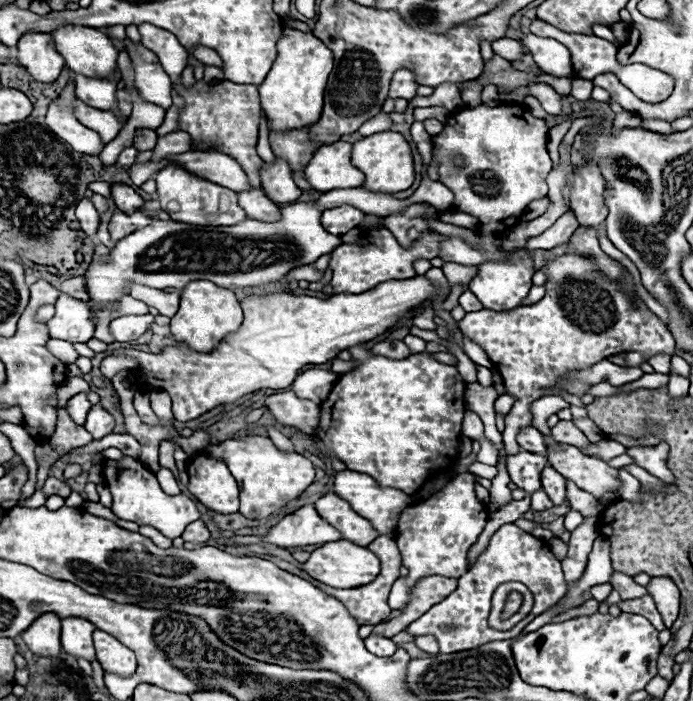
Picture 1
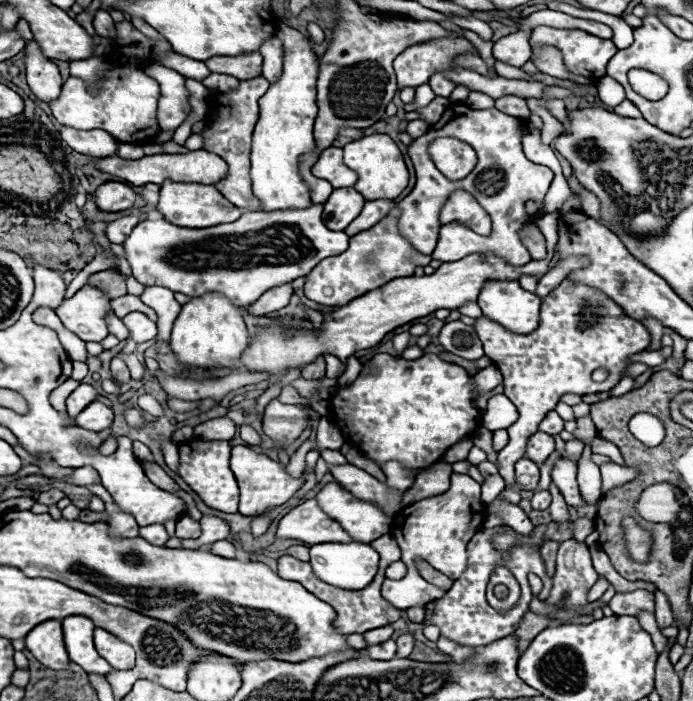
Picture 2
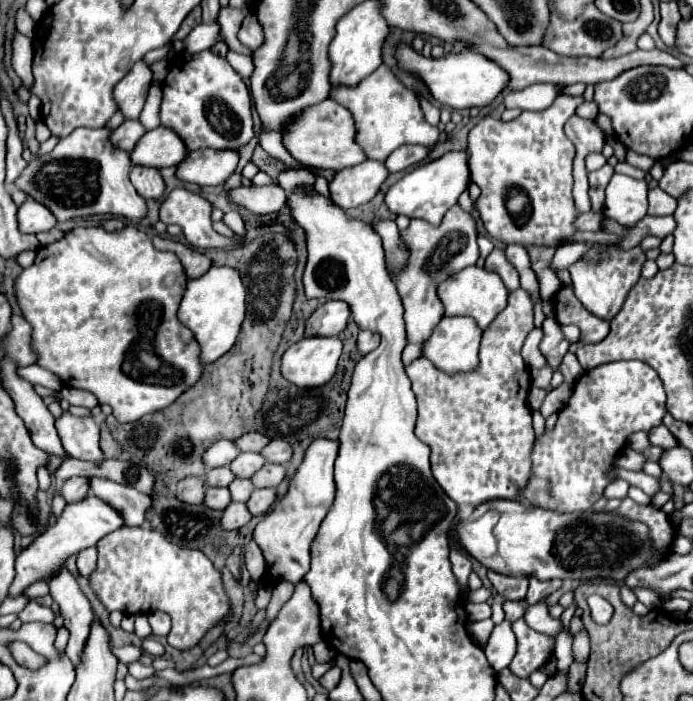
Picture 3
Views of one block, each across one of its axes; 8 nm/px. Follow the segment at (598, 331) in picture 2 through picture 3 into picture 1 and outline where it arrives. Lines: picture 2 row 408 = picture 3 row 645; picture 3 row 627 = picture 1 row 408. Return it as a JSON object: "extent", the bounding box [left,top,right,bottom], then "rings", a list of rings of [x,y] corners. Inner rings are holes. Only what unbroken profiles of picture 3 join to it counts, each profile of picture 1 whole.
{"extent":[458,254,676,454],"rings":[[[562,254],[562,256],[548,260],[540,270],[548,278],[546,296],[540,302],[532,306],[516,308],[516,310],[506,310],[506,312],[496,312],[496,310],[466,312],[466,316],[458,322],[462,334],[468,336],[474,344],[478,344],[488,354],[488,358],[494,362],[494,368],[504,378],[506,392],[516,396],[512,410],[506,414],[506,430],[502,432],[508,454],[516,454],[520,450],[516,442],[516,434],[520,432],[520,428],[532,426],[530,404],[540,396],[554,394],[548,390],[548,386],[558,384],[558,380],[564,374],[588,368],[620,352],[644,352],[646,358],[652,358],[656,354],[672,356],[676,348],[674,338],[670,330],[664,326],[664,322],[640,298],[636,298],[636,302],[630,300],[628,292],[634,292],[636,286],[634,286],[632,274],[626,268],[622,270],[622,280],[612,282],[600,272],[600,268],[596,266],[592,258],[586,258],[580,254]]]}

